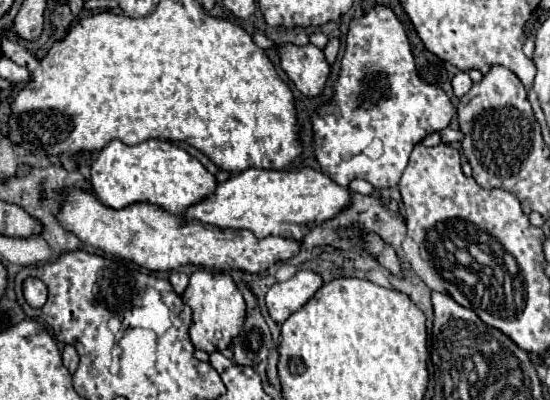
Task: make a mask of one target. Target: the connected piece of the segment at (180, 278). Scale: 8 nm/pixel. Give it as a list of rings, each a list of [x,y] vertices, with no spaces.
[[[171,273],[171,277],[169,277],[169,281],[171,281],[171,285],[173,285],[173,289],[175,289],[175,293],[177,293],[177,295],[181,295],[181,293],[185,291],[185,287],[187,287],[187,283],[189,283],[189,277],[187,277],[185,273]]]

